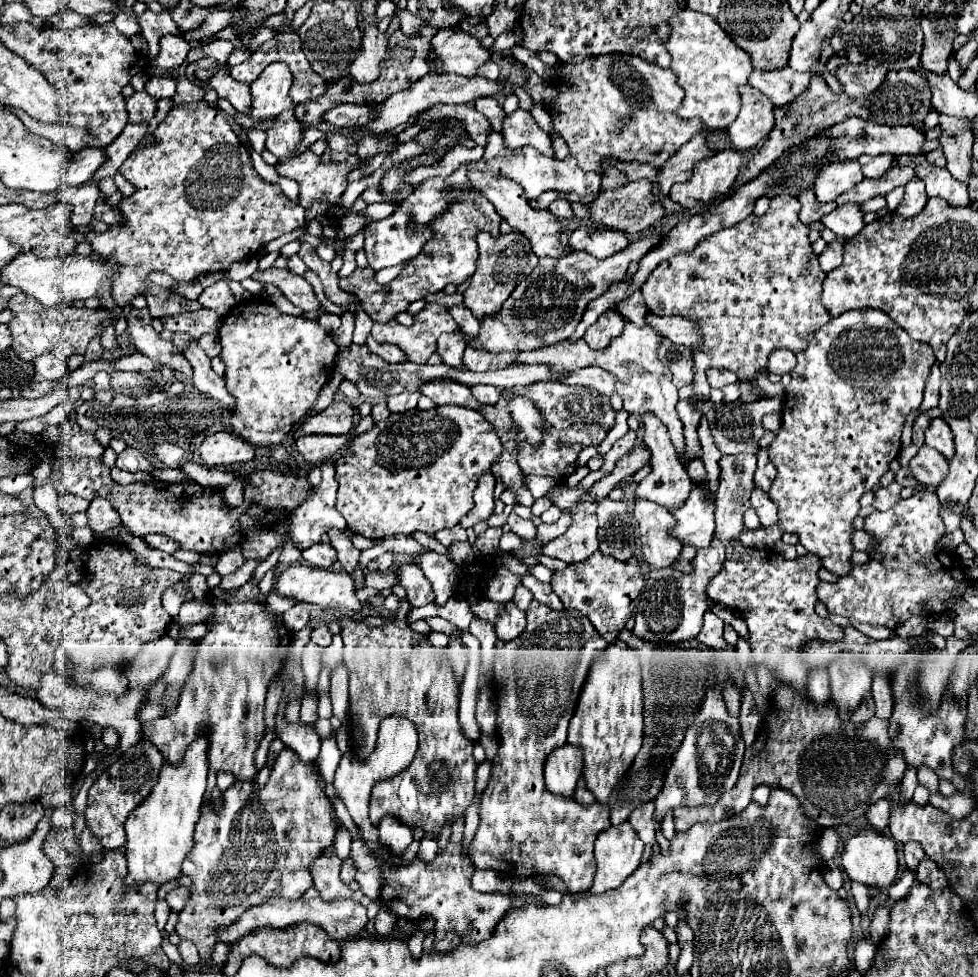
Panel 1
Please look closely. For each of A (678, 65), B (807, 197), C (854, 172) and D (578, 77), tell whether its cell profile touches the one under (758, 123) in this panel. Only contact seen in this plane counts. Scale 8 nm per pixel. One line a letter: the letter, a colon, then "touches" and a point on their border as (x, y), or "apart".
A: touches (740, 103)
B: apart
C: apart
D: touches (729, 138)

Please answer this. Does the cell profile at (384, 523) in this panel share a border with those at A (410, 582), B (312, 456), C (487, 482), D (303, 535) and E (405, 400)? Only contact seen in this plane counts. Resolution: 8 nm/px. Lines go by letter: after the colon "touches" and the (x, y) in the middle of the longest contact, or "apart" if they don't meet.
A: apart
B: touches (341, 449)
C: touches (473, 495)
D: touches (335, 496)
E: touches (405, 411)

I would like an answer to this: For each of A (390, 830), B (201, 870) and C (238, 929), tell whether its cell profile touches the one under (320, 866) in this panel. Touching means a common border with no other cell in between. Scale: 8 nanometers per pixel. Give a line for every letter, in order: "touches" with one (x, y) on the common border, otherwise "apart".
A: apart
B: touches (310, 868)
C: touches (333, 899)

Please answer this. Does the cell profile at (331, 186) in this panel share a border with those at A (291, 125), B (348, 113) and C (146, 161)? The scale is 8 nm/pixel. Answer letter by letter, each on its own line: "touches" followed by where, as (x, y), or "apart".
A: touches (286, 161)
B: apart
C: touches (302, 206)

